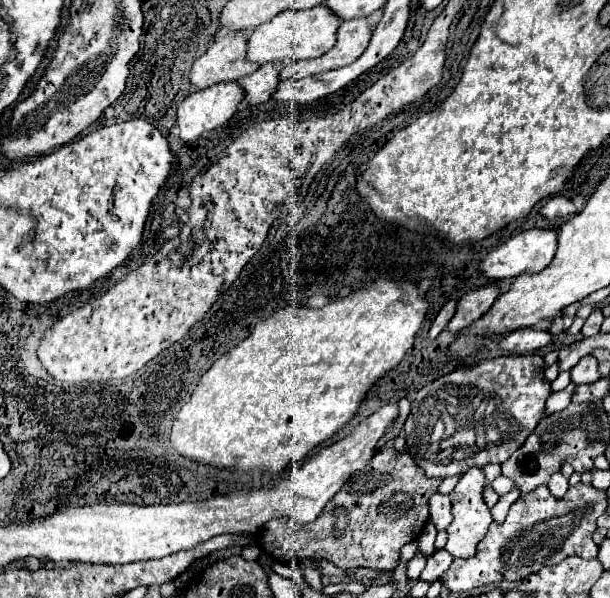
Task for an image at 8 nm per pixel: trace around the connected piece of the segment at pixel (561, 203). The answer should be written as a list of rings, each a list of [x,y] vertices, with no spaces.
[[[555,196],[555,198],[551,198],[543,208],[541,208],[541,214],[545,216],[545,218],[563,218],[563,216],[571,216],[571,214],[575,214],[577,212],[577,208],[575,208],[575,204],[569,200],[569,198],[565,198],[565,196]]]

